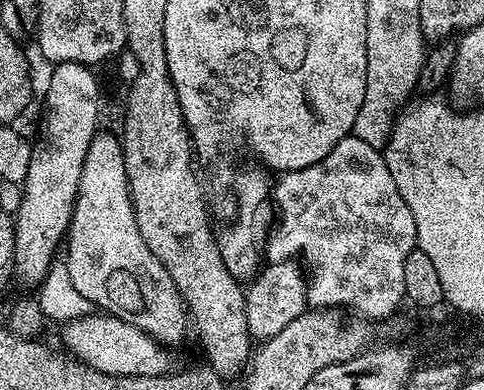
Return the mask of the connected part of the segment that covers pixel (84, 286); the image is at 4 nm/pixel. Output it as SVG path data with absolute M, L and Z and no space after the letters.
M95 133L89 148L85 148L85 164L81 168L77 200L65 235L65 263L70 279L73 280L77 291L91 302L92 307L133 324L153 336L153 340L157 340L161 345L174 348L186 340L187 330L189 334L187 303L179 294L177 284L173 284L173 276L169 276L165 264L157 260L157 256L149 252L149 244L141 240L141 228L137 228L135 209L131 203L131 189L127 183L123 143L116 135L114 138L111 134L103 133Z

